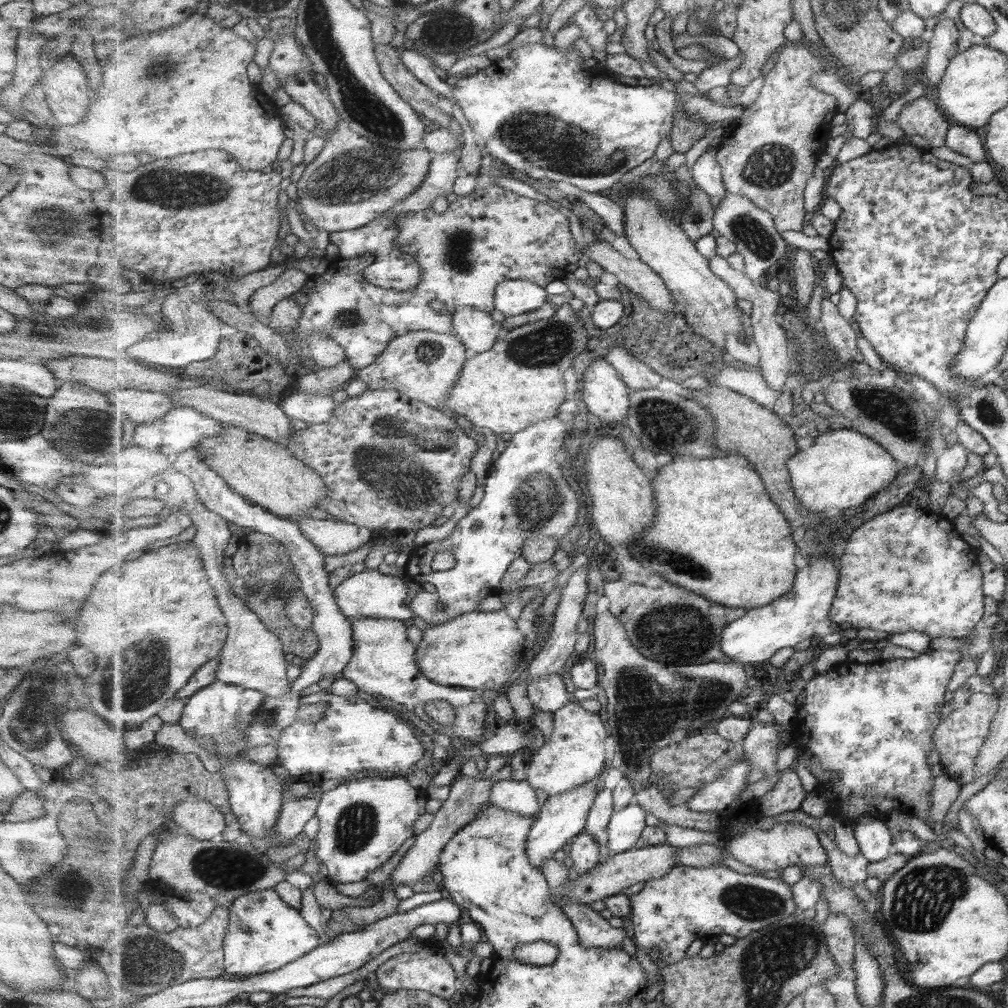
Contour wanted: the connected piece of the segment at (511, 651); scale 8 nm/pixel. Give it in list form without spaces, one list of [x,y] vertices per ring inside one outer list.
[[[505,608],[473,611],[424,630],[415,658],[421,672],[436,684],[471,690],[498,691],[511,680],[525,655],[525,634]]]

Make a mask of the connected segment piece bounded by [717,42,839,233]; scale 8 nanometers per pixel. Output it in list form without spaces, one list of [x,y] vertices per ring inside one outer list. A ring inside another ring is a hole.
[[[787,43],[780,48],[778,60],[764,76],[764,83],[754,104],[745,108],[745,114],[736,118],[725,128],[721,136],[722,146],[717,153],[717,160],[722,166],[723,183],[727,192],[738,194],[753,202],[758,208],[773,214],[774,222],[779,232],[787,230],[800,231],[805,226],[807,210],[805,210],[805,186],[813,176],[815,164],[821,154],[825,154],[825,142],[832,138],[832,120],[839,113],[837,98],[827,92],[817,90],[811,84],[815,74],[830,73],[834,66],[831,57],[824,56],[819,48],[807,46],[806,43]]]

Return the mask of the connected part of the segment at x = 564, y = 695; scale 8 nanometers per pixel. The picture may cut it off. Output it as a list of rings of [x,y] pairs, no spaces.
[[[561,672],[533,679],[528,687],[528,696],[537,710],[552,712],[561,710],[573,700],[561,678]]]

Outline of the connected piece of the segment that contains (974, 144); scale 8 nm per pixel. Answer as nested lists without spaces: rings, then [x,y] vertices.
[[[954,124],[947,132],[945,144],[952,148],[953,153],[965,154],[975,162],[983,162],[987,158],[987,149],[979,134],[969,127]]]

